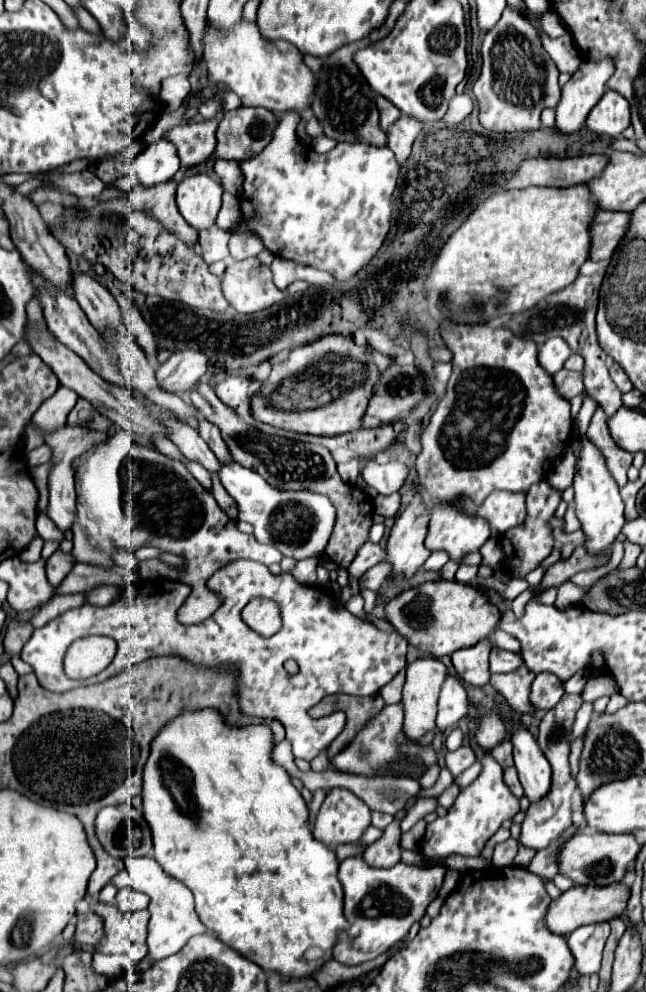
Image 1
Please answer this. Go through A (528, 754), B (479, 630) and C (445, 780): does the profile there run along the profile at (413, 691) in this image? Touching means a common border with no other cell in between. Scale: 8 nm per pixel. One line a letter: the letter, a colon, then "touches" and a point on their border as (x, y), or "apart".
A: apart
B: touches (431, 655)
C: apart

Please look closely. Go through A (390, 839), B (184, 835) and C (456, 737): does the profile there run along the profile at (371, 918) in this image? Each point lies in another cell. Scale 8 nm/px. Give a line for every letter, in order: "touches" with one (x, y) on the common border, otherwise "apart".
A: touches (377, 867)
B: touches (342, 908)
C: apart

